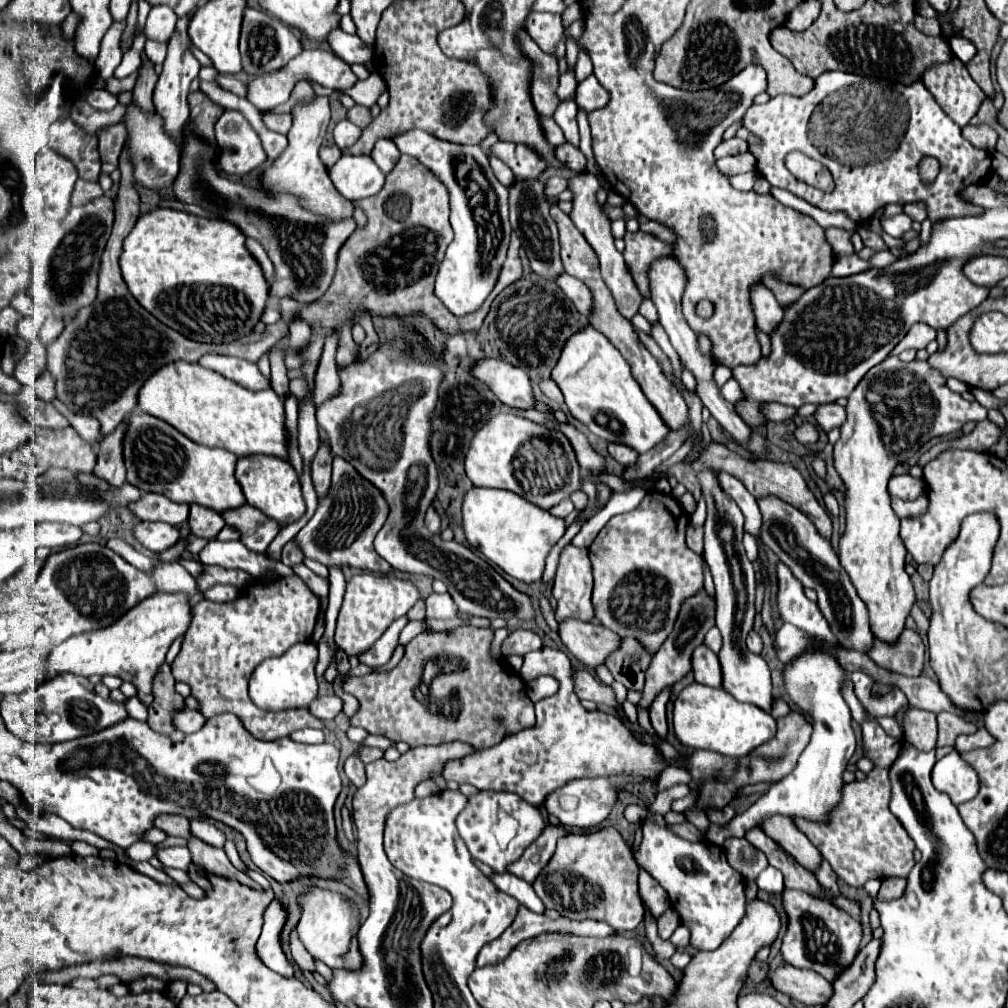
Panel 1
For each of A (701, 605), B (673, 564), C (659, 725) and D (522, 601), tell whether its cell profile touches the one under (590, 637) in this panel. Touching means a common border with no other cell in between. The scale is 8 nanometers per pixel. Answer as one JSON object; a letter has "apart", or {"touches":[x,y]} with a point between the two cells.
{"A":"apart","B":{"touches":[607,628]},"C":"apart","D":"apart"}

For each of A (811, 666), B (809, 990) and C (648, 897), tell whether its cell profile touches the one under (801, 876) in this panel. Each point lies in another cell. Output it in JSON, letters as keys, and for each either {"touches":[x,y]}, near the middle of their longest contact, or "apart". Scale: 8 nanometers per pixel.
{"A":{"touches":[755,846]},"B":"apart","C":"apart"}

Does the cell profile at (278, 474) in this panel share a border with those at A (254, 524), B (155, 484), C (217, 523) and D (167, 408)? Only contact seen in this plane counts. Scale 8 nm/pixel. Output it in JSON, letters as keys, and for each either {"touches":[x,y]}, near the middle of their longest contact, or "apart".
{"A":{"touches":[263,513]},"B":{"touches":[237,481]},"C":"apart","D":{"touches":[263,454]}}

